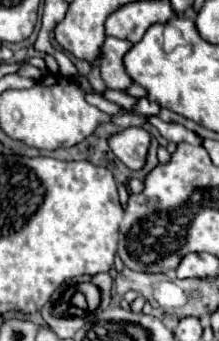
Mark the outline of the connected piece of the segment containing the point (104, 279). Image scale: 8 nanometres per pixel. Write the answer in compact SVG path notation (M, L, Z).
M95 274L95 276L89 276L89 278L83 278L87 282L93 282L99 290L101 290L101 304L97 308L97 312L103 312L105 308L109 308L111 304L111 286L113 286L113 280L109 274Z

